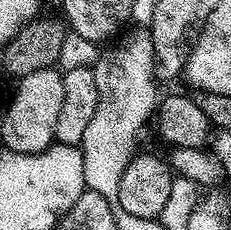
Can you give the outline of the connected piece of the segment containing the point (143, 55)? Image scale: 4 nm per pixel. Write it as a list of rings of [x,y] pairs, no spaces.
[[[130,26],[113,44],[98,54],[92,66],[97,103],[79,147],[84,159],[86,189],[99,191],[107,203],[116,206],[119,179],[123,179],[127,163],[136,156],[139,131],[156,112],[159,92],[154,81],[157,68],[152,30],[148,26]]]

